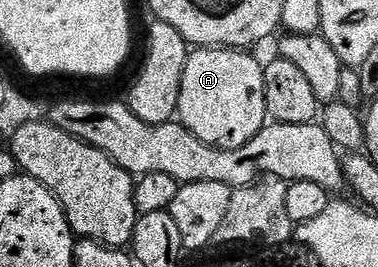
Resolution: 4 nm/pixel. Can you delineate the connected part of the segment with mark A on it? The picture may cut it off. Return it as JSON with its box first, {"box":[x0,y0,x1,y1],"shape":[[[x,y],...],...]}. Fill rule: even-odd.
{"box":[178,47,269,149],"shape":[[[200,47],[188,54],[182,75],[178,121],[202,139],[202,143],[215,149],[237,149],[250,143],[269,120],[264,65],[250,54],[223,47]]]}

